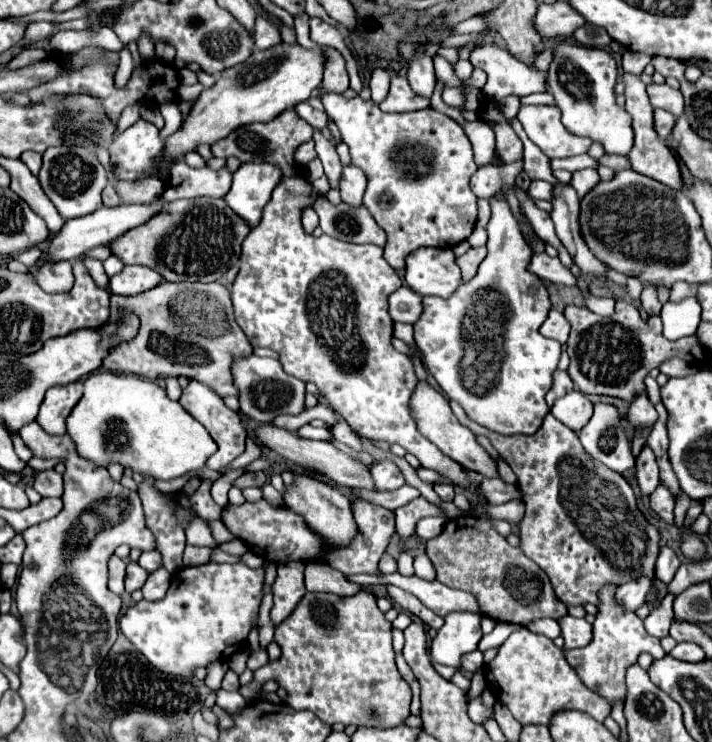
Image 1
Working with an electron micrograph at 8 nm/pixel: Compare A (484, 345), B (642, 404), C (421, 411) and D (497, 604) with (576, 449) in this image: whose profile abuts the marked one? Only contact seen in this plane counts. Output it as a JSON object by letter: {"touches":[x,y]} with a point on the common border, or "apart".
{"A":{"touches":[491,429]},"B":"apart","C":{"touches":[458,420]},"D":{"touches":[544,573]}}

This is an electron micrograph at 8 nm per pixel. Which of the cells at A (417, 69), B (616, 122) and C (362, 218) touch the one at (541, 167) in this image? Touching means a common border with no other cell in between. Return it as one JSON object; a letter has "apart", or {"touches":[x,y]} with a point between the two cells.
{"A":"apart","B":"apart","C":"apart"}

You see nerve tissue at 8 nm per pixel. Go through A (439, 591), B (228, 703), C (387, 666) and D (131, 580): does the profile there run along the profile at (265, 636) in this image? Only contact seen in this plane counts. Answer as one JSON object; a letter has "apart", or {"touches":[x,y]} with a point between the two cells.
{"A":"apart","B":"apart","C":{"touches":[273,632]},"D":"apart"}

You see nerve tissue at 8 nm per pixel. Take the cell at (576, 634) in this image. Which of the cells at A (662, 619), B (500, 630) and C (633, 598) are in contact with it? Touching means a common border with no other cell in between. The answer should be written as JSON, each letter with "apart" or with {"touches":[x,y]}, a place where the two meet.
{"A":"apart","B":"apart","C":"apart"}

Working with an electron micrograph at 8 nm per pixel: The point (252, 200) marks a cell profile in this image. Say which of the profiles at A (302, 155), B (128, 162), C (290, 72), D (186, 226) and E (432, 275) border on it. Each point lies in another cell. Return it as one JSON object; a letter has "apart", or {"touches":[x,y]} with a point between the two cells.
{"A":"apart","B":"apart","C":"apart","D":{"touches":[235,213]},"E":"apart"}

